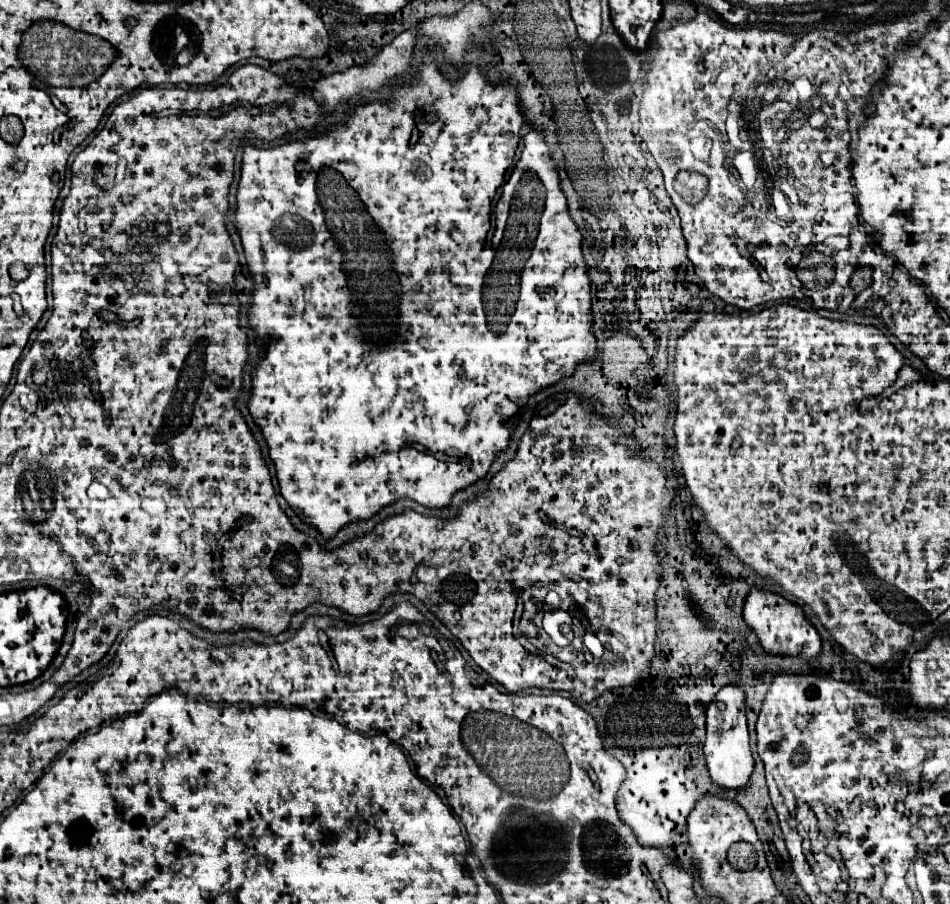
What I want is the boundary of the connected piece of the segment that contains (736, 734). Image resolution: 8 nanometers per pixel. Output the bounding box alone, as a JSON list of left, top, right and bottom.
[705,685,753,787]

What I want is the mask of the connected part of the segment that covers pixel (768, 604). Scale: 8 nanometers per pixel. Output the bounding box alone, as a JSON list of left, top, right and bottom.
[743,587,821,661]

